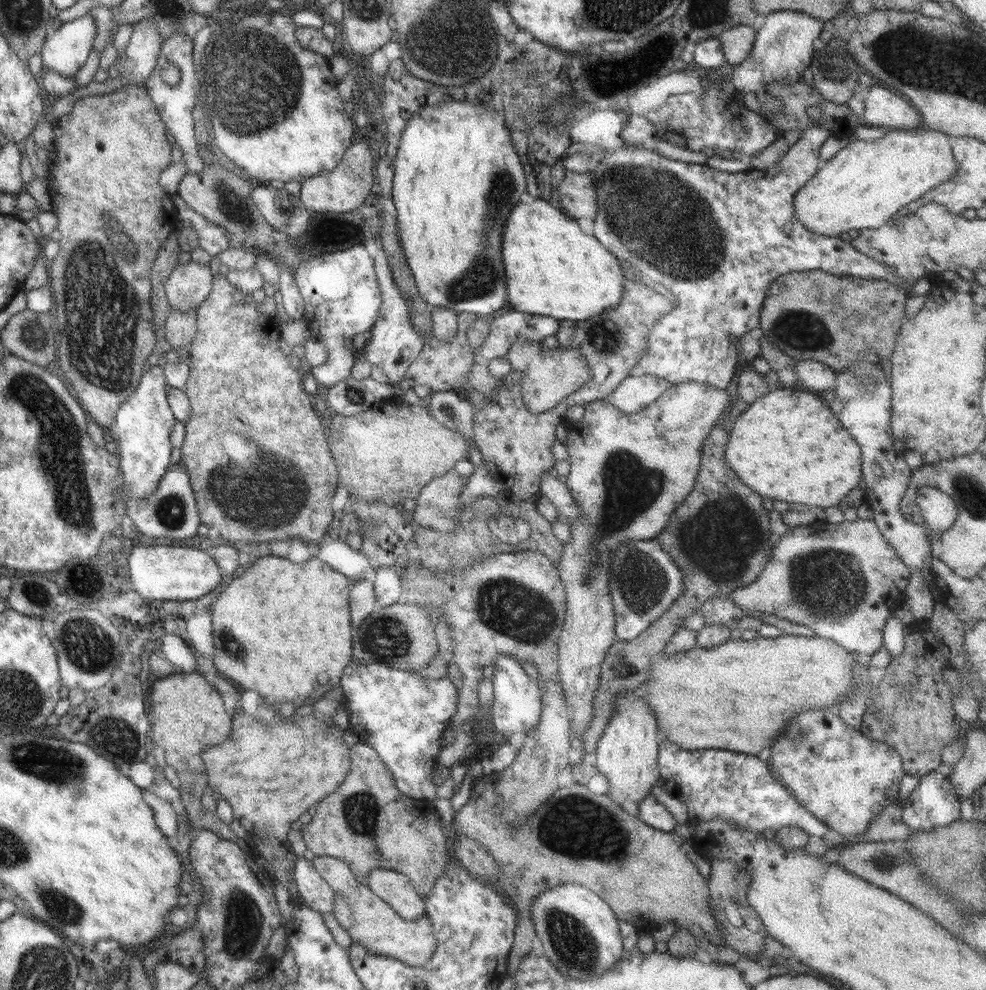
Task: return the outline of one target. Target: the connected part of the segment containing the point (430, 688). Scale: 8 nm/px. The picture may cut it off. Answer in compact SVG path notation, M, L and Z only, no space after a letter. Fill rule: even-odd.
M349 661L349 664L347 664L341 673L338 686L340 686L340 689L342 690L342 703L348 714L348 727L346 730L354 733L359 741L364 742L364 744L367 744L369 748L374 750L376 756L378 756L388 768L395 788L401 794L407 795L410 799L417 800L417 802L420 802L422 799L428 800L429 802L435 800L435 786L431 782L431 777L432 772L437 765L436 759L440 751L439 740L441 740L441 732L443 733L448 726L450 718L452 718L458 703L458 689L452 683L450 678L445 676L438 679L424 679L413 671L399 670L393 668L391 665L386 665L380 662L354 663L353 661Z

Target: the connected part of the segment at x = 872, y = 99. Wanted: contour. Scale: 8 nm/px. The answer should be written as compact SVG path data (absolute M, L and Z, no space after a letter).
M871 86L864 96L864 113L861 115L861 121L865 125L886 126L889 130L917 130L922 127L922 118L912 104L907 99L881 86Z

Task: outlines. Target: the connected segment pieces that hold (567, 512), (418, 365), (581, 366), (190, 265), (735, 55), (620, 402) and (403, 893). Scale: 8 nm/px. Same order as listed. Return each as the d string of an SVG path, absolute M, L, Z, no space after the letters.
M541 473L539 477L538 492L545 495L545 498L551 502L557 510L557 514L562 514L567 517L568 523L574 524L578 519L578 510L573 502L573 497L570 495L568 488L557 481L557 479L549 473Z
M459 312L456 318L455 337L451 341L445 343L437 341L431 336L430 340L423 342L422 350L419 355L411 362L404 374L405 380L410 384L411 389L415 386L427 386L431 392L452 391L459 396L467 395L465 392L465 383L467 383L467 375L471 370L474 362L474 356L469 349L466 333L467 328L471 328L472 322L477 319L476 315L471 312Z
M515 340L505 360L511 369L521 376L521 400L532 413L542 413L569 397L586 382L589 369L583 354L576 349L558 349L548 351L541 349L540 342Z
M184 258L172 268L164 284L166 301L179 312L196 309L210 293L209 267Z
M739 25L719 34L722 53L728 64L737 66L752 49L756 27Z
M640 373L627 375L621 383L613 389L613 393L605 398L617 410L631 414L643 410L655 401L665 390L671 386L665 379Z
M374 869L367 877L367 886L403 920L413 921L426 914L425 901L403 874Z

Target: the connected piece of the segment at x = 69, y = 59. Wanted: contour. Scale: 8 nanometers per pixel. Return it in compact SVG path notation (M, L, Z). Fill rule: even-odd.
M88 14L50 30L40 48L42 68L72 76L85 64L95 33L95 23Z

